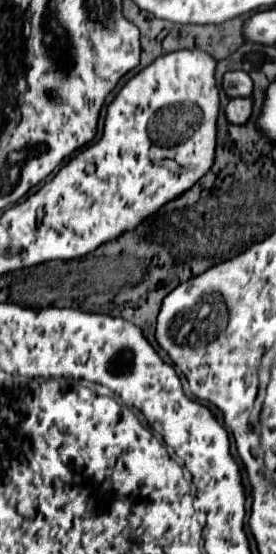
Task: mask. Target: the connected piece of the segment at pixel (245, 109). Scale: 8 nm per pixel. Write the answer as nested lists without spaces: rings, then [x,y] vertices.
[[[231,99],[225,107],[225,117],[229,123],[237,123],[243,125],[251,115],[251,99]]]

